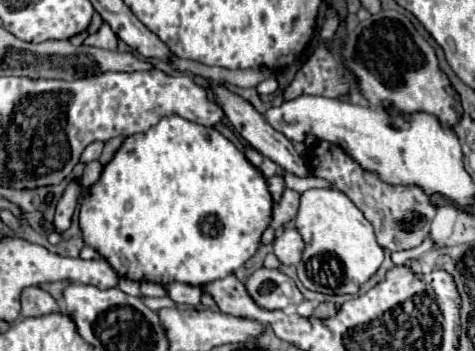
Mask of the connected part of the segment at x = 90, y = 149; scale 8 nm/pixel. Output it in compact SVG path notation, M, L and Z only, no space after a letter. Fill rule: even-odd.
M93 141L93 143L89 143L89 145L85 147L85 151L83 151L83 155L81 155L81 161L83 161L83 163L89 163L89 161L93 161L93 159L99 159L101 151L103 151L103 141Z

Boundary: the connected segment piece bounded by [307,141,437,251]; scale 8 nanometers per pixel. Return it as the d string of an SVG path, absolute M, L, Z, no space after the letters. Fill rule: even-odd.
M317 141L307 151L307 167L313 177L321 177L329 181L333 187L341 189L367 217L367 221L373 225L377 243L387 251L403 251L413 249L421 245L421 241L429 235L431 219L435 217L435 205L431 199L415 185L391 185L379 179L377 173L363 169L357 161L353 161L347 153L343 153L341 147ZM387 203L387 209L385 209Z

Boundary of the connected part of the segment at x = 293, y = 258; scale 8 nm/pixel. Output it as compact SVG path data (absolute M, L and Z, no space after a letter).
M287 227L275 241L273 241L273 253L283 265L297 265L299 257L303 253L303 239L299 233L295 233L293 227Z

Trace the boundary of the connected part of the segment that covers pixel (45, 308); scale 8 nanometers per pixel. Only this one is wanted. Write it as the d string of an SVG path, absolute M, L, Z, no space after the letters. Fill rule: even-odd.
M27 287L21 293L21 315L23 317L41 317L49 313L57 313L61 307L57 301L39 287Z

